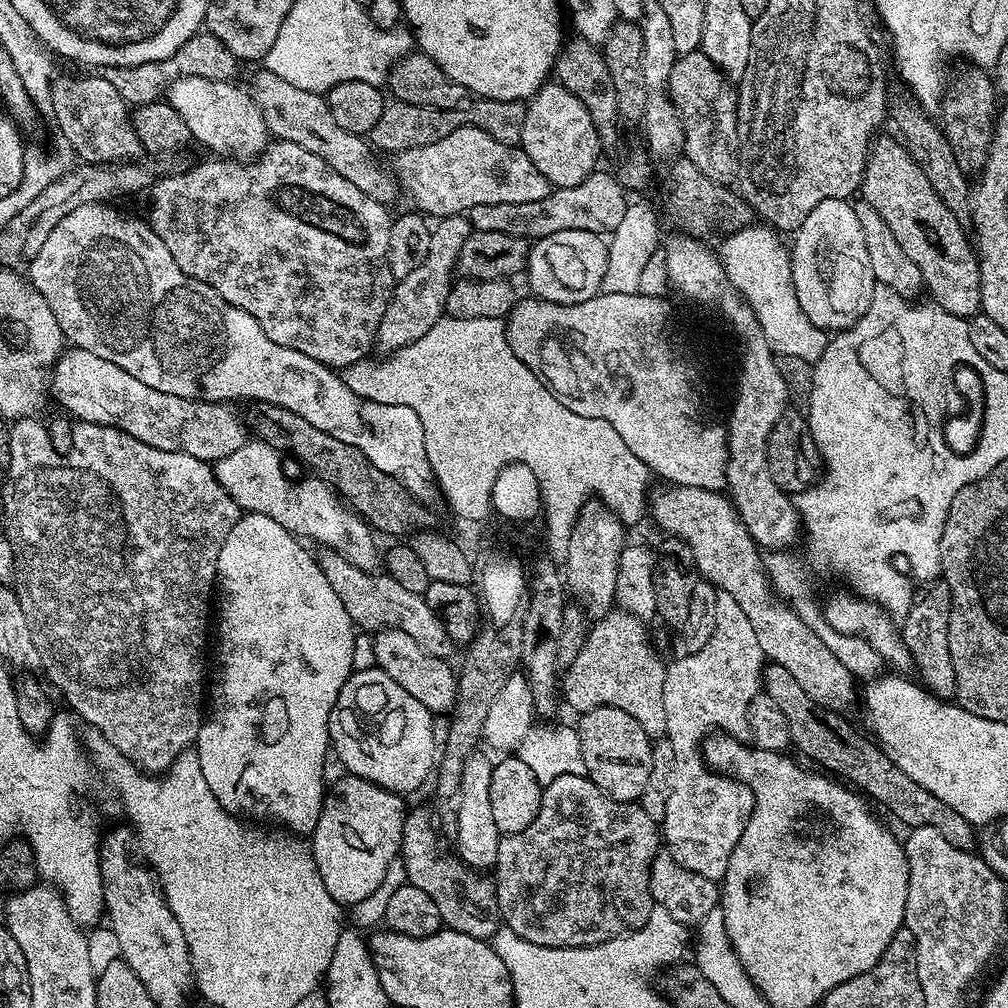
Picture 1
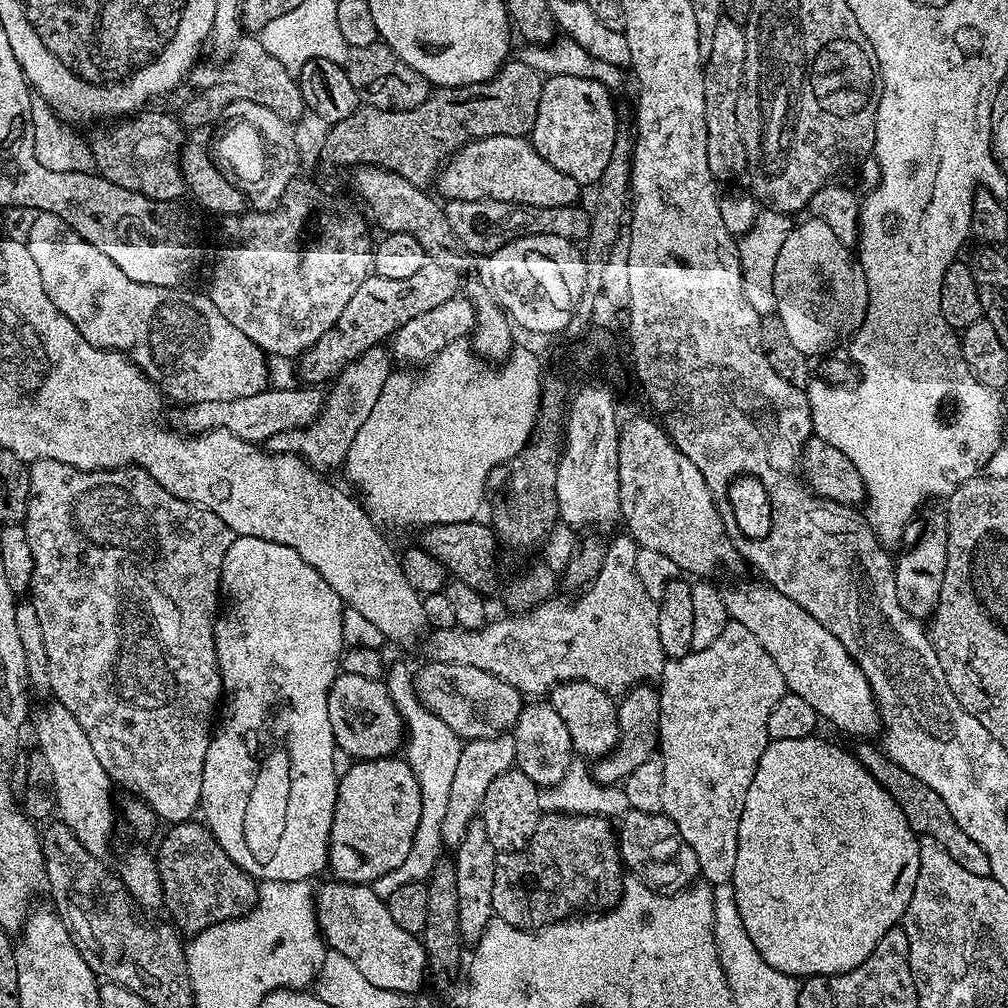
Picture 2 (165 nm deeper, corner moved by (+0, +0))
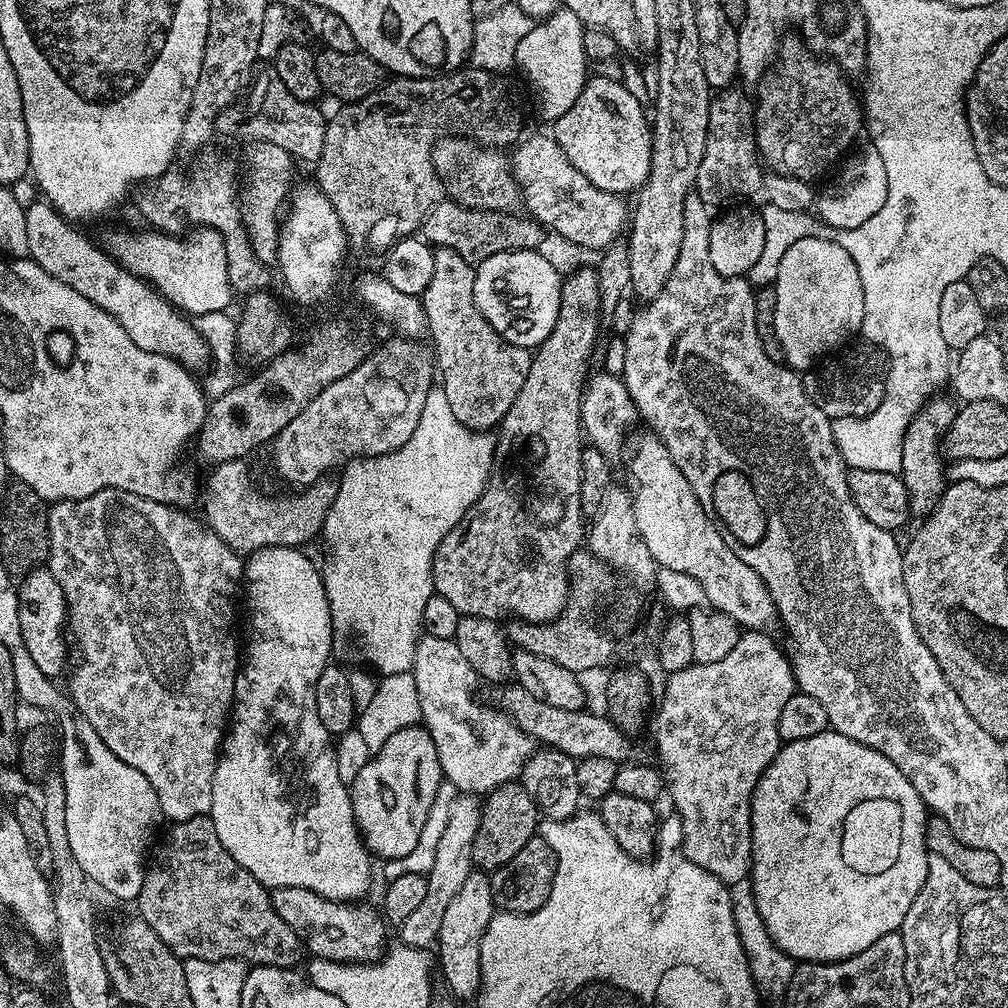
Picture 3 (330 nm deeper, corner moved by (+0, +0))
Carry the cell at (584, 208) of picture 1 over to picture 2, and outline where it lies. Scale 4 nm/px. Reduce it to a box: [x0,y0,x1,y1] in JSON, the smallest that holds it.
[444,200,590,258]

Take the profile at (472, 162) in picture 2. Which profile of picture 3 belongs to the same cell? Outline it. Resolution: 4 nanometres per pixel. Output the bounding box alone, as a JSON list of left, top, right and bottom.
[510,135,630,250]

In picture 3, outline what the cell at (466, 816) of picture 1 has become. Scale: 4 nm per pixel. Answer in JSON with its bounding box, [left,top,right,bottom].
[438,870,497,1002]

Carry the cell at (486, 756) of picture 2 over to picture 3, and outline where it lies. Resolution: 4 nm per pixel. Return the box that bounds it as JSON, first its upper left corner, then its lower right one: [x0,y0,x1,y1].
[398,793,483,949]

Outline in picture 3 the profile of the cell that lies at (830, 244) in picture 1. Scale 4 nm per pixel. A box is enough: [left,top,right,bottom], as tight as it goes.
[774,236,864,370]

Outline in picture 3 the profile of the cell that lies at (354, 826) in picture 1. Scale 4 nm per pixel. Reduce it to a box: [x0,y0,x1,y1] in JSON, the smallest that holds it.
[350,726,442,861]

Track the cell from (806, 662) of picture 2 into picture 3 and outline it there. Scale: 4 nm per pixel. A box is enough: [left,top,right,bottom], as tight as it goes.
[628,434,778,630]

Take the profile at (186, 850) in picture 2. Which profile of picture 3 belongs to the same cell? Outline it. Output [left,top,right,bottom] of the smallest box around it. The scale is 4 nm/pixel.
[136,815,306,969]

